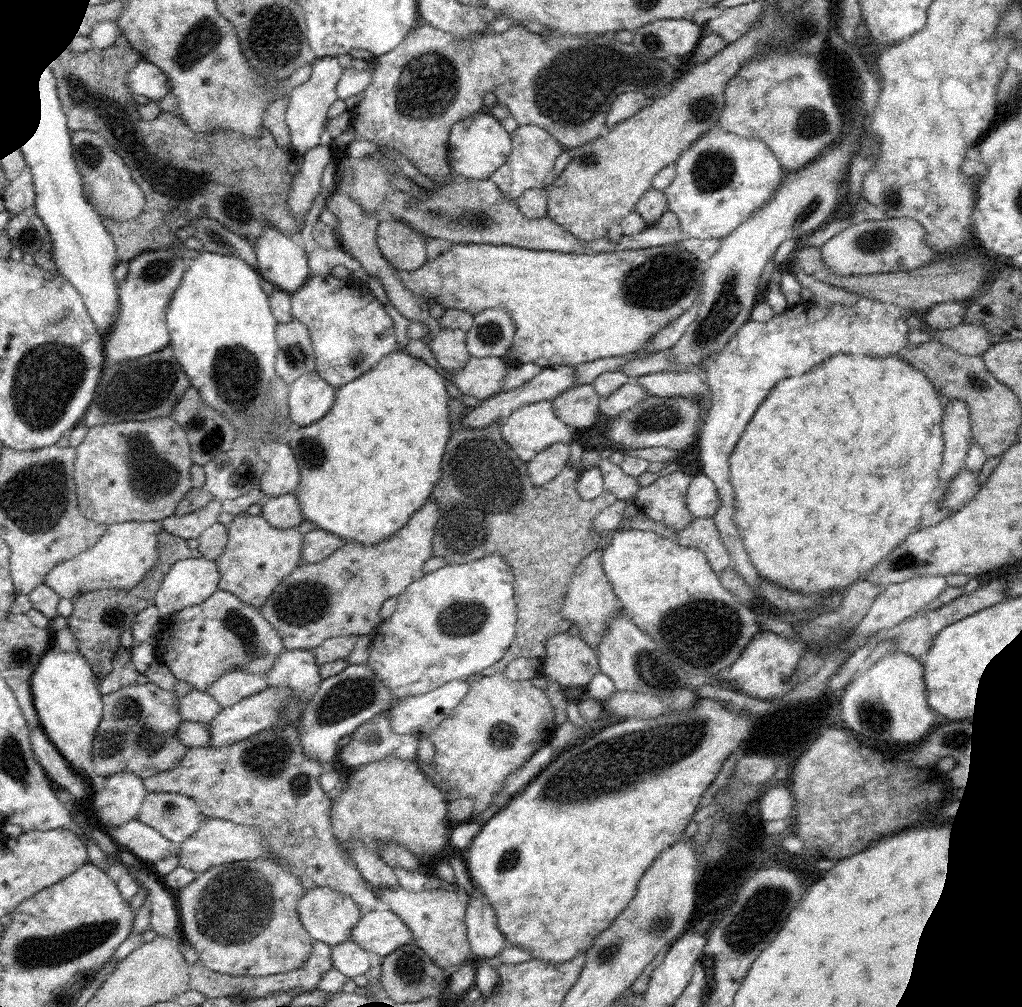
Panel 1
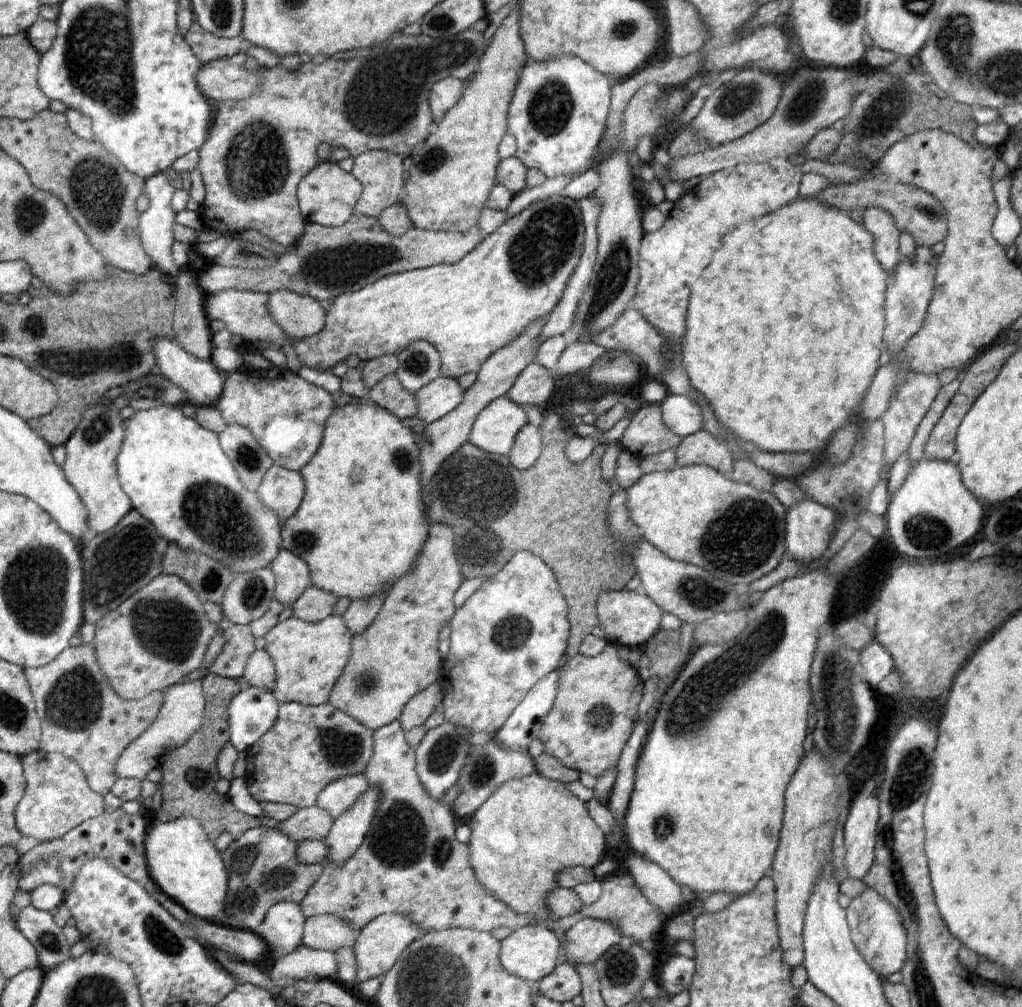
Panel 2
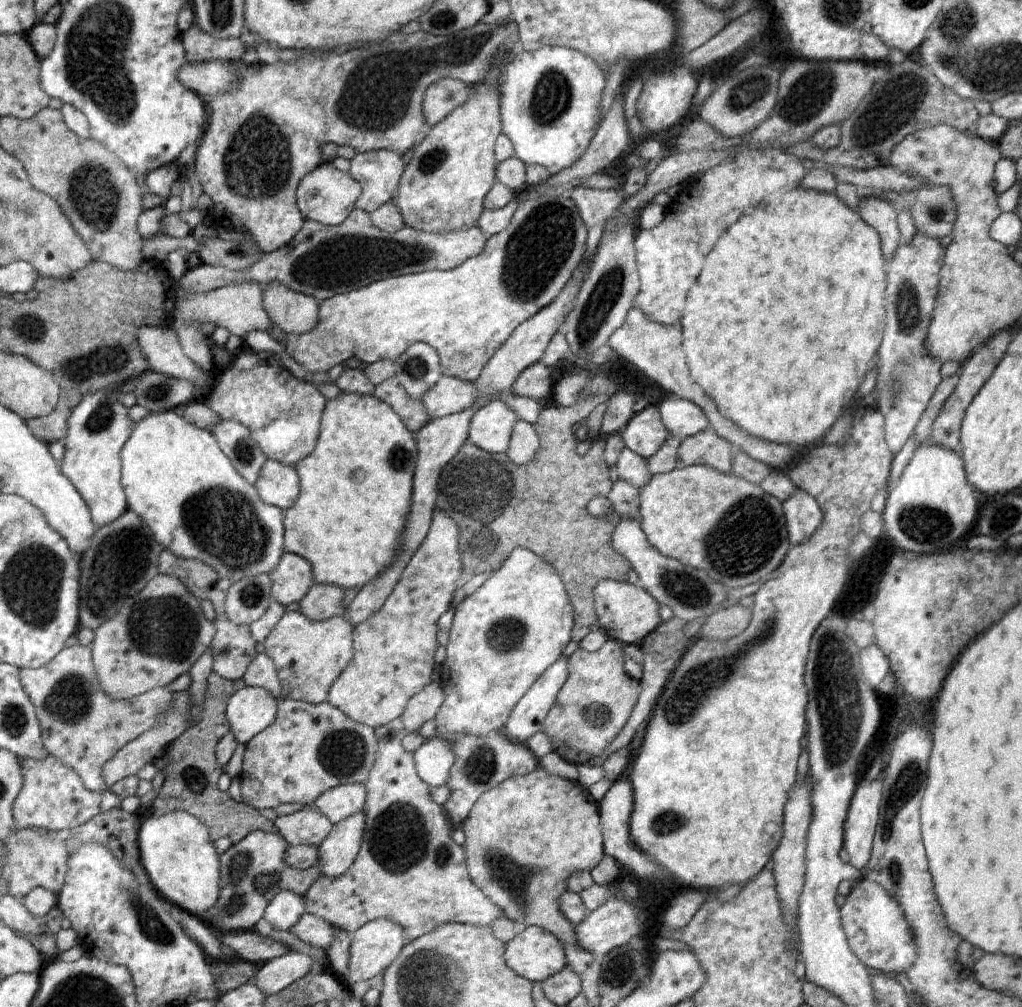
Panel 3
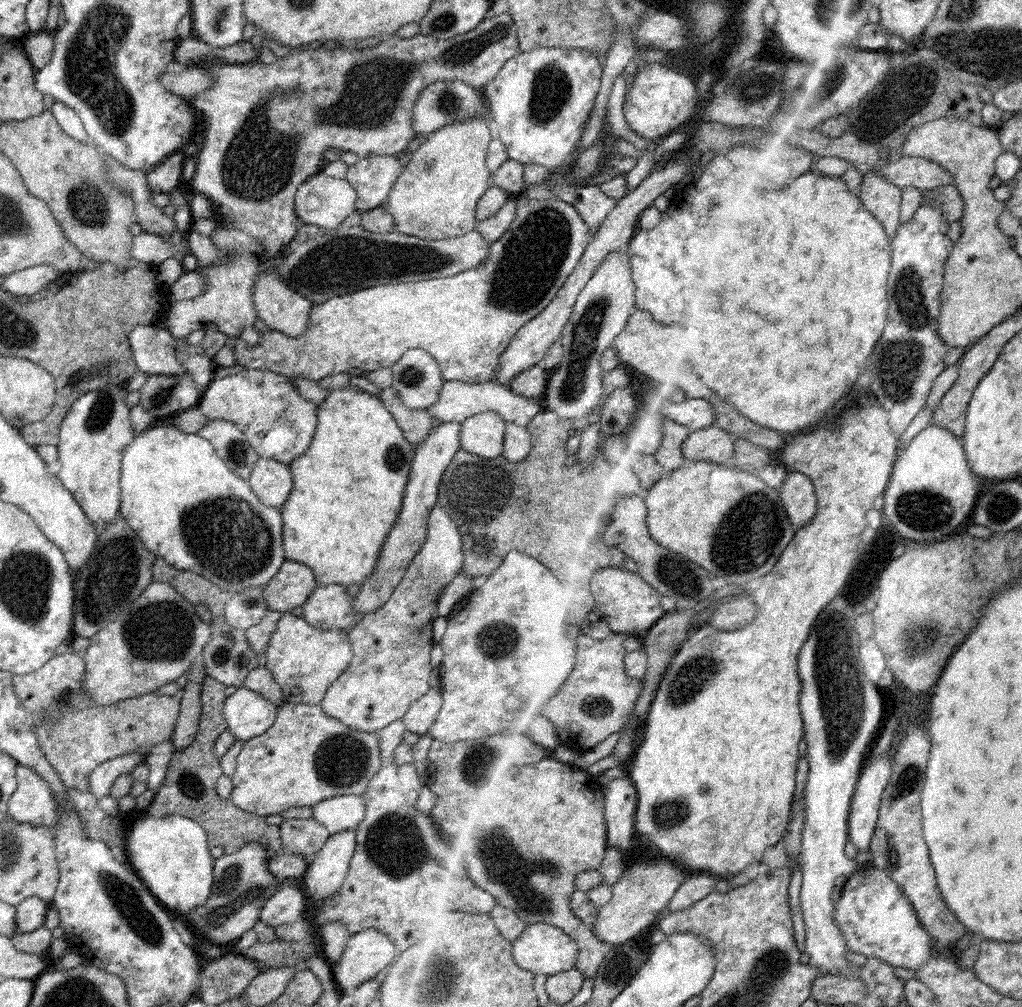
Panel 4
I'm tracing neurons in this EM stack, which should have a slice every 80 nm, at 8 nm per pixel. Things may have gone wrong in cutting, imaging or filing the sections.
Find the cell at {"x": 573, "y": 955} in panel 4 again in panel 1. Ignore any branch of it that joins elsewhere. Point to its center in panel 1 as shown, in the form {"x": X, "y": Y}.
{"x": 329, "y": 917}

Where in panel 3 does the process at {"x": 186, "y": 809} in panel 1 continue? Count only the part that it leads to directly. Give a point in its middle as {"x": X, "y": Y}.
{"x": 312, "y": 930}

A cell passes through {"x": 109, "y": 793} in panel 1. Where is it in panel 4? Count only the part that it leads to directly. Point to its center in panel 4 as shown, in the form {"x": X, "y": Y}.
{"x": 290, "y": 904}

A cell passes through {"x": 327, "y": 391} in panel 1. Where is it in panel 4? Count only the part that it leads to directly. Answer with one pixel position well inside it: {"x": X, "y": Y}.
{"x": 273, "y": 481}

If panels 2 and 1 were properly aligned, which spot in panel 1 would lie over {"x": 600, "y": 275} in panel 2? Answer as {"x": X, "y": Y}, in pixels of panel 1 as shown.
{"x": 689, "y": 335}

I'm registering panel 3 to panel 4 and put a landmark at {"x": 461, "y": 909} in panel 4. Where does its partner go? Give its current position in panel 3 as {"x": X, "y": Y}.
{"x": 459, "y": 915}

